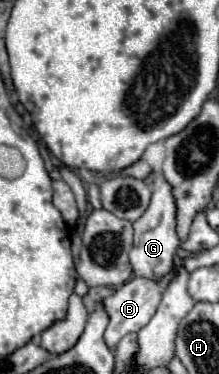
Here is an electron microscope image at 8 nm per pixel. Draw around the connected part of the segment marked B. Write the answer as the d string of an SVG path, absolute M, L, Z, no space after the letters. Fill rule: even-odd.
M171 270L159 282L157 280L145 280L145 278L131 278L121 288L117 288L111 296L101 300L101 304L103 304L103 308L105 308L107 316L109 316L109 324L107 324L107 330L105 330L105 342L107 342L107 346L111 350L117 348L119 340L125 334L139 332L151 320L151 314L155 314L155 310L159 306L159 298L163 294L163 286L167 286L167 282L171 280L171 274L175 274L175 270Z

